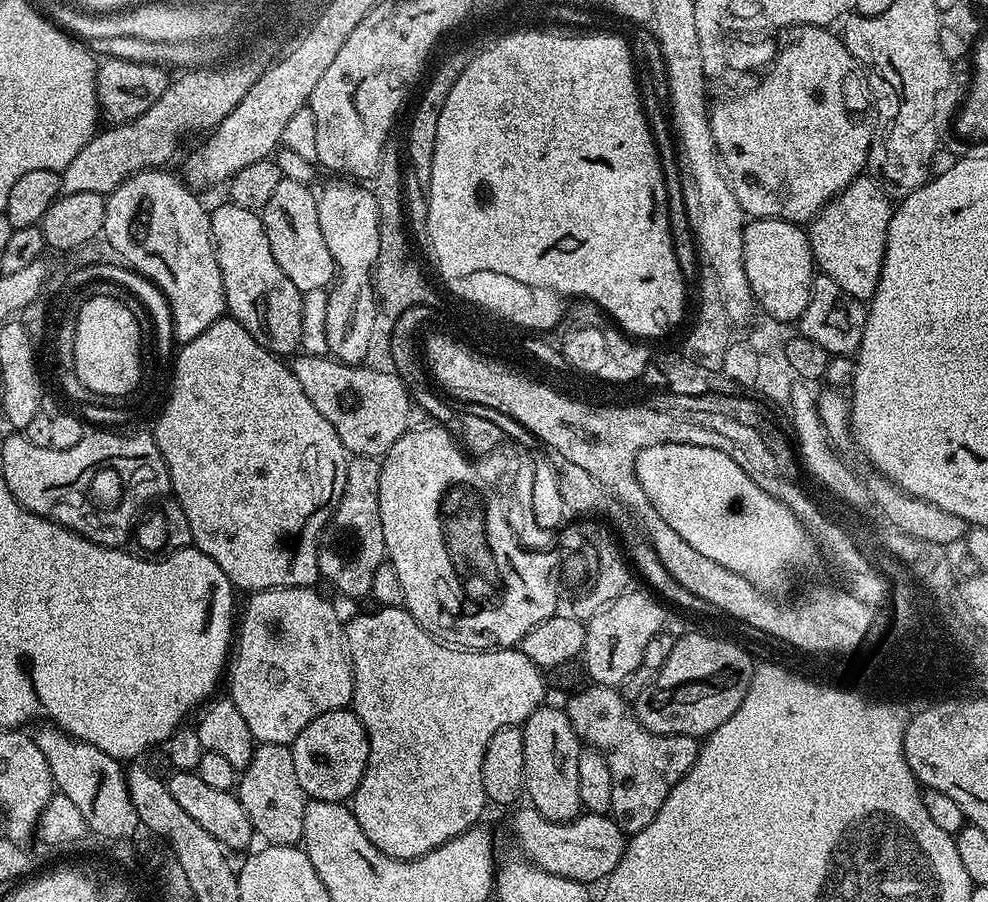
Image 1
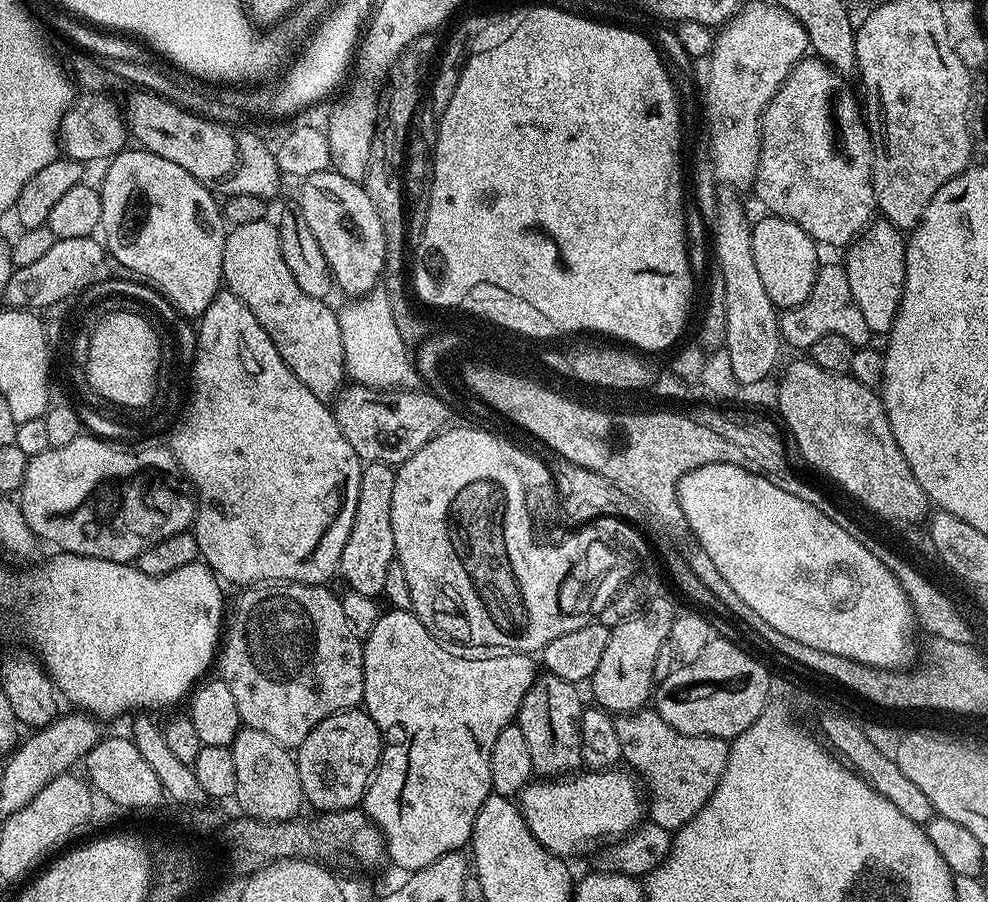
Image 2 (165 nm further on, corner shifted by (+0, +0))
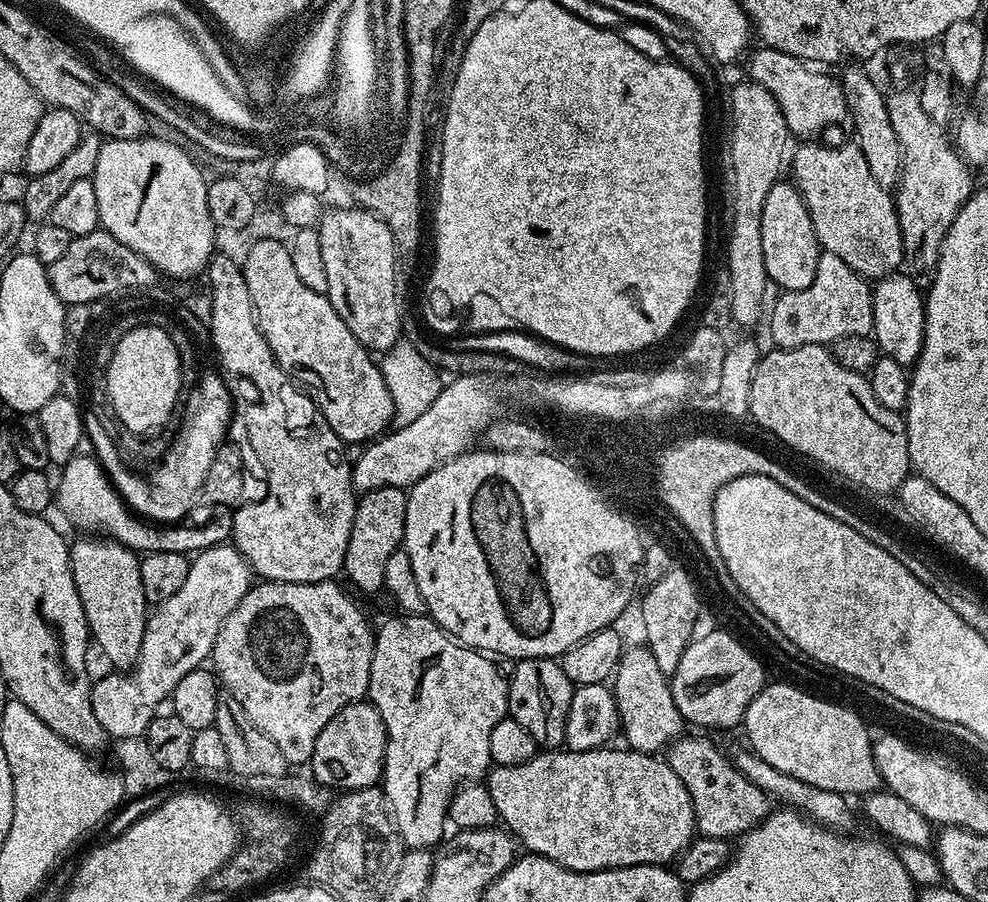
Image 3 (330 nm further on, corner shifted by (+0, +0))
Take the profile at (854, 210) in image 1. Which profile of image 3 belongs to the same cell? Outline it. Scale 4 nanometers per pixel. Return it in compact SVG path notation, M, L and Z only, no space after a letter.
M897 270L890 276L881 276L872 288L874 322L871 335L877 349L883 355L894 358L894 362L905 366L915 365L920 359L924 341L924 301L925 293L903 271Z

